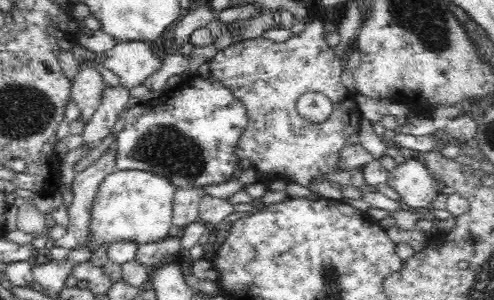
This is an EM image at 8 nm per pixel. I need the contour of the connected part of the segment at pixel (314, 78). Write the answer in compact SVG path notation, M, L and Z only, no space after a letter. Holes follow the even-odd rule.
M314 19L313 21L305 23L304 30L301 33L294 34L286 41L276 43L275 41L264 39L262 36L254 39L242 39L242 41L238 41L238 43L232 43L230 47L222 49L222 51L218 50L216 55L210 60L211 76L216 78L218 81L221 81L225 87L232 91L232 94L234 94L236 100L239 100L240 104L244 105L244 108L248 111L249 123L247 129L244 131L243 137L238 143L235 153L238 154L238 157L240 157L241 160L250 160L252 162L252 168L260 170L262 174L265 173L266 176L272 178L272 180L283 180L287 183L291 182L307 187L310 184L315 183L315 176L334 173L334 171L338 169L338 163L340 163L340 151L346 147L348 138L351 135L358 133L358 130L362 125L363 117L360 114L355 99L353 98L353 94L350 90L343 86L342 82L340 81L340 75L342 75L344 67L342 64L340 64L340 58L334 56L334 52L330 49L330 46L326 44L326 40L324 40L324 33L326 32L324 32L323 21L321 19ZM309 92L322 93L323 95L326 95L333 104L332 114L323 123L310 123L307 121L307 119L302 118L298 114L298 99L300 99L304 93Z

